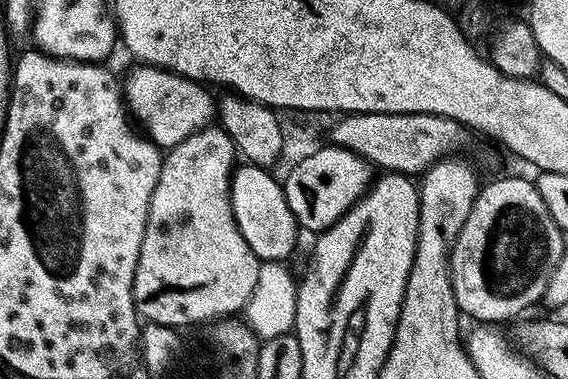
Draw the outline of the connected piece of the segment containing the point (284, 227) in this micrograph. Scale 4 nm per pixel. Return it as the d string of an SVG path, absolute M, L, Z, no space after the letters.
M239 164L231 175L231 204L233 216L237 220L237 228L241 228L241 236L245 236L245 244L253 248L253 252L263 262L283 262L295 250L295 237L301 234L295 216L285 200L285 192L280 179L271 175L270 169L250 164Z

